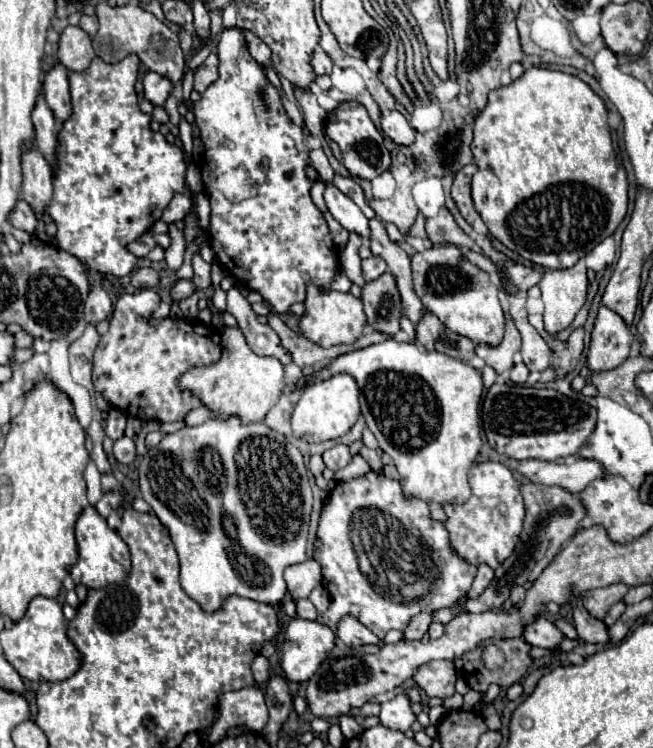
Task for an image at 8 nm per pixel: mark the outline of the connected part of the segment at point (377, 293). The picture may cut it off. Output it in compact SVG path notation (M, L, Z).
M385 272L377 280L371 280L363 286L363 304L369 326L379 332L395 336L401 320L401 296L397 290L395 276Z

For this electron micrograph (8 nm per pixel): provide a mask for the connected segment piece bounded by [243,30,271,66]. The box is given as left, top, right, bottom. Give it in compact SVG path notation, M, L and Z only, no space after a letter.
M243 30L243 38L245 38L245 42L247 42L247 48L249 48L249 54L257 60L257 62L261 62L263 66L269 66L271 62L269 62L269 58L271 58L271 50L267 48L267 44L263 42L263 40L259 40L253 32L249 32L249 30Z

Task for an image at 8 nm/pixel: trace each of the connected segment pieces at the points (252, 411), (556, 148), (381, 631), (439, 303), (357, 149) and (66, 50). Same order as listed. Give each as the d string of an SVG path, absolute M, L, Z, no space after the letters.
M223 328L223 356L207 368L191 368L181 376L181 388L195 392L217 416L239 414L245 424L261 422L269 408L277 404L283 390L283 364L273 356L257 356L245 342L239 328Z
M527 68L521 78L511 82L509 86L497 88L489 94L489 102L481 116L475 122L475 134L471 144L474 162L479 166L479 172L473 176L473 202L477 212L481 214L483 222L487 224L489 232L505 244L511 252L519 254L521 258L543 266L543 268L571 268L577 260L581 260L587 252L591 252L599 242L609 238L621 220L627 214L627 174L623 164L617 160L617 154L613 152L613 142L609 134L609 124L607 124L607 108L605 102L579 78L565 74L565 72L555 72L555 70L545 70L545 68Z
M369 472L365 476L359 476L359 478L351 478L351 480L341 480L335 484L335 488L331 490L331 494L327 496L325 500L325 506L323 506L323 512L321 512L321 520L319 520L319 530L317 530L317 538L321 540L321 546L315 550L315 560L319 562L321 566L321 574L323 574L323 586L327 588L329 596L331 596L331 606L327 608L327 612L321 614L321 620L323 624L327 624L331 630L335 630L335 624L345 616L355 616L361 624L365 624L377 638L385 638L385 634L395 628L395 630L405 630L407 624L411 622L413 616L417 616L419 612L435 612L439 608L447 608L451 604L455 604L459 598L463 598L471 584L473 584L473 578L475 578L475 572L477 572L477 566L463 560L461 556L457 556L457 552L451 548L451 542L449 542L449 532L447 528L433 520L429 516L429 506L423 504L421 500L407 500L403 496L403 490L401 490L401 484L397 480L391 480L391 478L385 478L381 472Z
M433 246L411 258L415 292L451 332L471 338L475 344L499 346L505 332L505 312L499 302L499 288L491 276L471 264L465 254L453 246Z
M357 102L339 104L335 114L329 116L329 122L325 126L325 136L327 136L327 142L329 142L335 158L341 164L345 164L345 168L351 172L351 176L357 176L363 180L373 180L373 178L381 176L383 172L387 172L391 166L389 150L383 144L383 134L371 122L367 110Z
M67 26L59 38L57 56L67 70L85 70L95 58L95 52L89 36L81 28Z

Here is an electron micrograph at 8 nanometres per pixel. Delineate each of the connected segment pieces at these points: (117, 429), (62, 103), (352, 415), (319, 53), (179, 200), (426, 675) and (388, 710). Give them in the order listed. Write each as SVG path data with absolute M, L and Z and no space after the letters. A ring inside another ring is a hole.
M111 410L109 412L109 418L107 418L107 424L105 424L105 434L111 438L111 440L119 440L123 434L125 434L125 420L127 416L119 410Z
M57 64L51 72L45 74L43 80L43 96L47 106L51 108L57 124L63 124L71 116L71 96L69 96L69 80L67 70Z
M335 374L329 380L315 382L313 386L307 386L295 404L295 410L291 414L291 428L293 436L301 438L305 442L323 442L333 440L349 432L349 428L359 418L359 390L351 376L347 374Z
M317 48L317 50L313 52L311 64L313 64L313 70L315 70L319 76L321 76L321 74L331 74L333 62L331 62L331 58L329 58L321 48Z
M179 194L179 196L173 196L173 200L169 202L169 206L165 208L161 220L165 224L175 224L179 220L185 218L185 214L191 210L191 200L187 194Z
M435 660L435 662L419 668L419 672L415 672L413 680L417 682L419 688L423 688L427 692L429 698L439 696L445 700L455 694L455 680L457 680L455 664L447 662L447 660Z
M401 692L393 700L387 700L381 704L379 720L389 730L407 732L411 728L411 724L417 720L417 714L411 710L409 698Z

